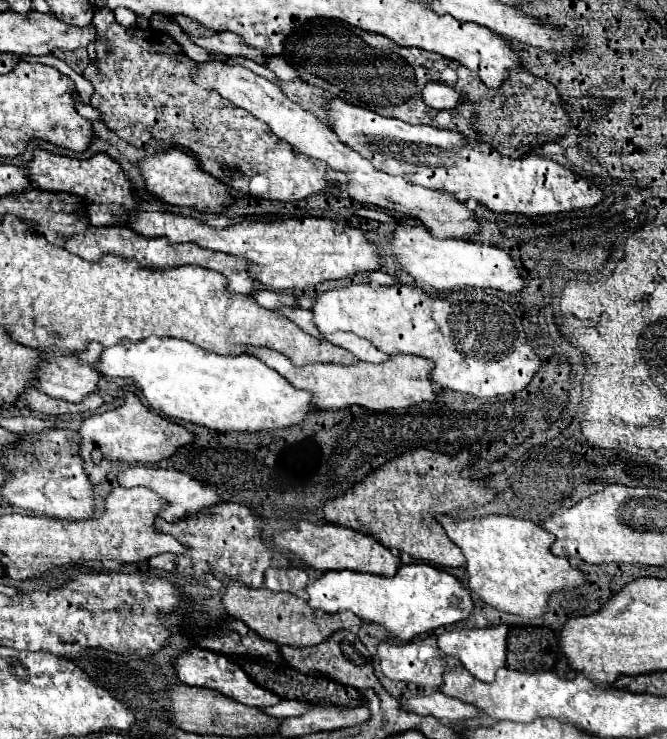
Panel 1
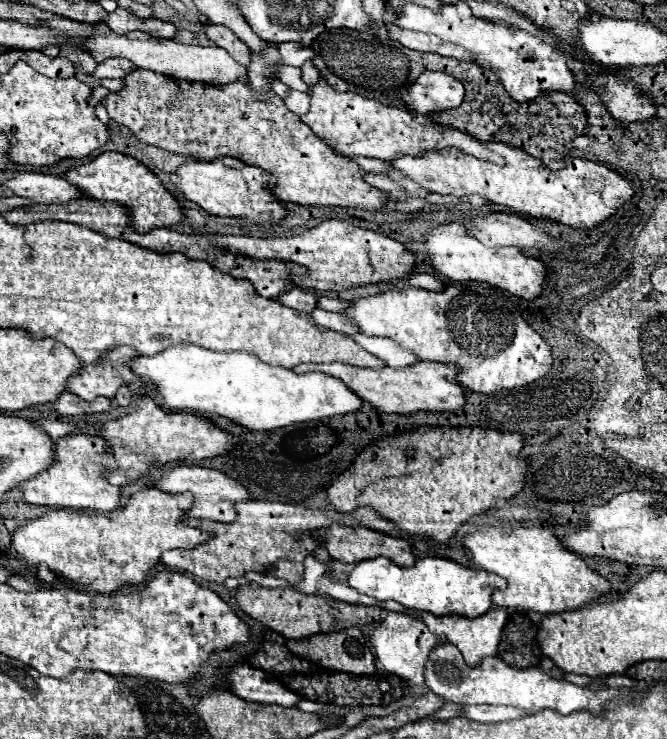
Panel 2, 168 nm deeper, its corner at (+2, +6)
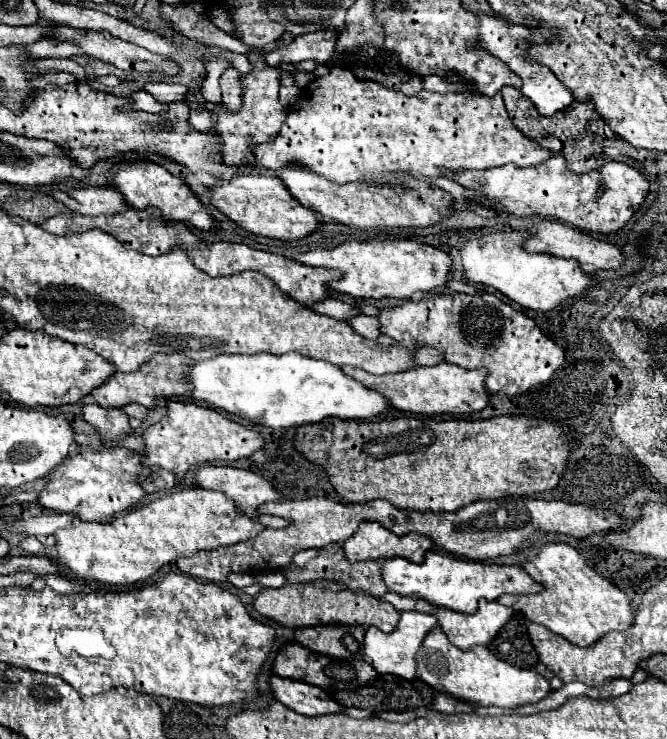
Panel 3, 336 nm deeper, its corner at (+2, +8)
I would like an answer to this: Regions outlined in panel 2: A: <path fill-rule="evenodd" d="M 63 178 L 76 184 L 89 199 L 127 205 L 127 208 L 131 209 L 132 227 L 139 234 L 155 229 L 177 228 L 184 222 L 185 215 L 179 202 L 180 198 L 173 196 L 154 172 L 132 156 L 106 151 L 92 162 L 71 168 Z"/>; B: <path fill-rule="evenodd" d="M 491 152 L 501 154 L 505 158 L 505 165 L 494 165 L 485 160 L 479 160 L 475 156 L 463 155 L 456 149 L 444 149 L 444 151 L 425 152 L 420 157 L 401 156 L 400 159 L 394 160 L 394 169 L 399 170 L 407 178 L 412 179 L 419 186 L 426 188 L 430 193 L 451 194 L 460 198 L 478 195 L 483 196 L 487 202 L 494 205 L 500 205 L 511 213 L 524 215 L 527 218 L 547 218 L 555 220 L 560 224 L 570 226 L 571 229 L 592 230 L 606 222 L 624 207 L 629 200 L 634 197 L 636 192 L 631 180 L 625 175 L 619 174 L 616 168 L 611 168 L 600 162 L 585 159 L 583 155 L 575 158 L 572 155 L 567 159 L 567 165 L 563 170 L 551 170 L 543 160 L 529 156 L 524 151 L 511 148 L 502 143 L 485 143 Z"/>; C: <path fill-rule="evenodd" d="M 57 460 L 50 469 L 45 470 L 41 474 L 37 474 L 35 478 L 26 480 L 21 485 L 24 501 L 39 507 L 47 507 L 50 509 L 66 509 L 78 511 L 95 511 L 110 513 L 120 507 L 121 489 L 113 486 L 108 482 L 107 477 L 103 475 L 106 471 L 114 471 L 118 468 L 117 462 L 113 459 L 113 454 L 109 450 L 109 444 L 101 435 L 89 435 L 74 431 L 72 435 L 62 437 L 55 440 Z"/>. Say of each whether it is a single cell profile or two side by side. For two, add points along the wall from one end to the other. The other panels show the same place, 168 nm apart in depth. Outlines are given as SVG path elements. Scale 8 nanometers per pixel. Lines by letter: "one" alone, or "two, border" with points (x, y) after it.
A: one
B: one
C: one

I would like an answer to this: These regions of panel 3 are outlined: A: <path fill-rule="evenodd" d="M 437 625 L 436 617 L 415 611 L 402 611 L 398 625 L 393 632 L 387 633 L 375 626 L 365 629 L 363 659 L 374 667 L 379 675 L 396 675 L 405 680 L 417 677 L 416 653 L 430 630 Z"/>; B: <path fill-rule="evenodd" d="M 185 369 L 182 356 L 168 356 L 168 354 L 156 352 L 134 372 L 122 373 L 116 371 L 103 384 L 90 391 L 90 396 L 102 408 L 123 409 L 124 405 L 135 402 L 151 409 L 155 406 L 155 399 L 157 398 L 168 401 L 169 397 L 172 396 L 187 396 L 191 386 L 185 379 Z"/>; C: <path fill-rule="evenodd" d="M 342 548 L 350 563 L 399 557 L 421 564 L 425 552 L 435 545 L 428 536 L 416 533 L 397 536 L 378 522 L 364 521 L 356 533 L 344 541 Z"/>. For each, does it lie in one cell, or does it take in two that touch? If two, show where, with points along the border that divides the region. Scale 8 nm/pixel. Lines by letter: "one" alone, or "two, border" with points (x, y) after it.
A: one
B: one
C: one

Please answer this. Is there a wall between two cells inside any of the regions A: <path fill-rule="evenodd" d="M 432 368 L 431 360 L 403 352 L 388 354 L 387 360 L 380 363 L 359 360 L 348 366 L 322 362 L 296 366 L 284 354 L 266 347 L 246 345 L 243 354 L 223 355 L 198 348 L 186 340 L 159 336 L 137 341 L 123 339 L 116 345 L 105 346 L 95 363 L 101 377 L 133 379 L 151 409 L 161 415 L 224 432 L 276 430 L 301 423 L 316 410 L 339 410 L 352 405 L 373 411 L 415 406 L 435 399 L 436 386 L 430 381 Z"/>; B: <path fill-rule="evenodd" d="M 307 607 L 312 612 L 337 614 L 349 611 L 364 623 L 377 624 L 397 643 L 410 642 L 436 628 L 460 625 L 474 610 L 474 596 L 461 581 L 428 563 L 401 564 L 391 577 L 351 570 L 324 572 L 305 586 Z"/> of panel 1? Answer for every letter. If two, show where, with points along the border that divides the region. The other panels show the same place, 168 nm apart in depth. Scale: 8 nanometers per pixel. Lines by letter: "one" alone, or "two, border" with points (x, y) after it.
A: two, border (244, 352), (255, 355), (295, 387), (307, 391), (311, 395), (310, 402), (316, 409)
B: one

